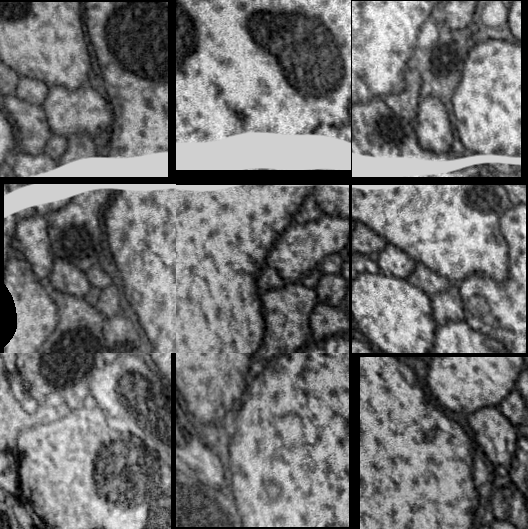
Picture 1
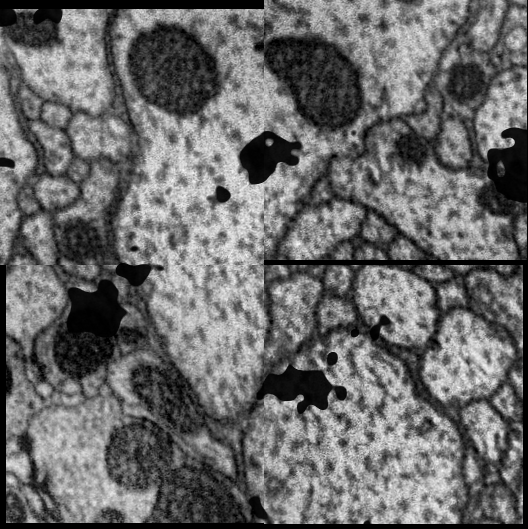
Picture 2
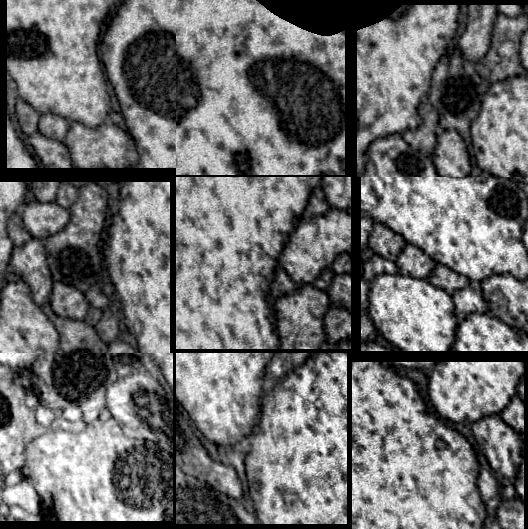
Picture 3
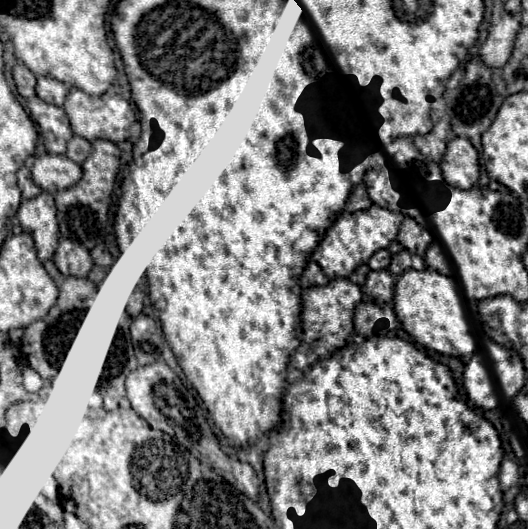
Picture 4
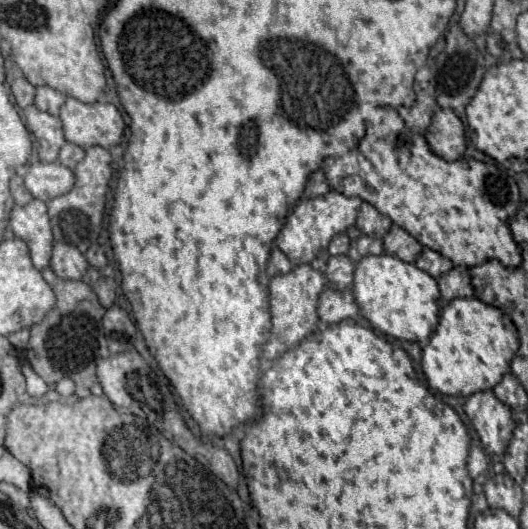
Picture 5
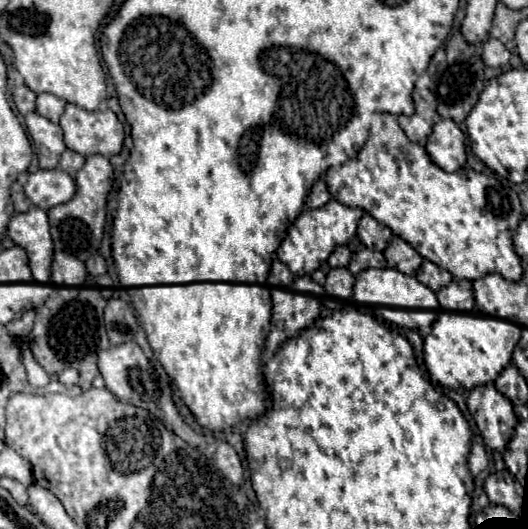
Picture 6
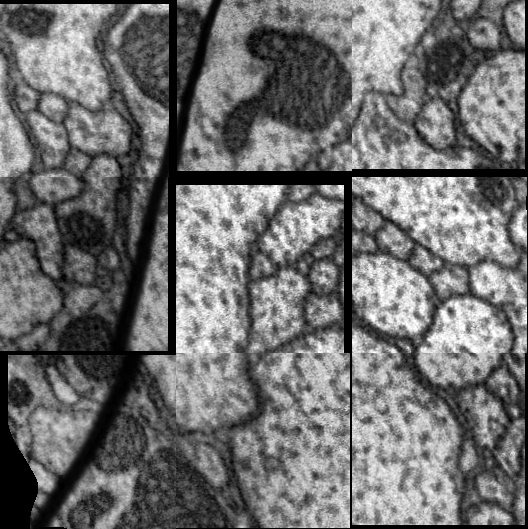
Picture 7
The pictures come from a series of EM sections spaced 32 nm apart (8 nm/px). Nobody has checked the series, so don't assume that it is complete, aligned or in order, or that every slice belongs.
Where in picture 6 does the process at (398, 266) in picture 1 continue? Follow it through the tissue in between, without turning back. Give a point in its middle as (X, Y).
(400, 255)

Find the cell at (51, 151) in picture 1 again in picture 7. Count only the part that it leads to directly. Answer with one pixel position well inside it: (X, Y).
(77, 162)

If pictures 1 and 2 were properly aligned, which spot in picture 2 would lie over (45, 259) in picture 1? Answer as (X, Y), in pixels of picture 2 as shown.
(49, 257)

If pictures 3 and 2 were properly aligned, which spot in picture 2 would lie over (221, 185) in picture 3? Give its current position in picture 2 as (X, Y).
(229, 179)

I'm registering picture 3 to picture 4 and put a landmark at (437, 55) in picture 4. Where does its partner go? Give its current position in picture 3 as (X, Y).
(421, 49)

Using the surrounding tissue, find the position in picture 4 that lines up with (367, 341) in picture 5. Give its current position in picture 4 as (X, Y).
(407, 354)

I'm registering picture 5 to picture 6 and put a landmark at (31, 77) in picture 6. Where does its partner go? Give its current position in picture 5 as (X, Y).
(32, 70)

